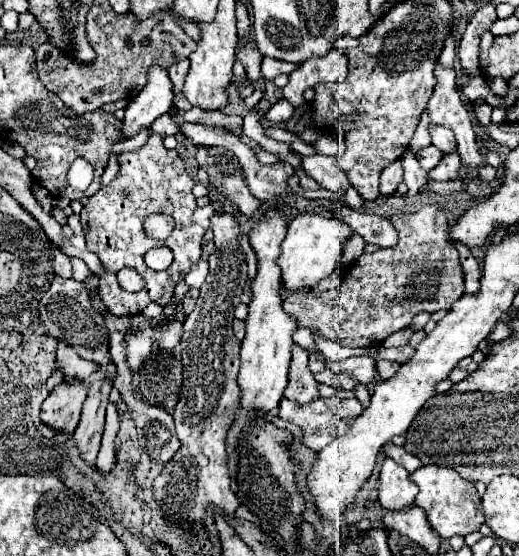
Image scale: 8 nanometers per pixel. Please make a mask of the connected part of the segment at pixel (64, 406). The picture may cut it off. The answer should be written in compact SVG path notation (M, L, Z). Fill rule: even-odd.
M74 380L74 384L58 384L42 404L40 422L52 430L72 434L80 422L84 398L86 390L80 380Z

